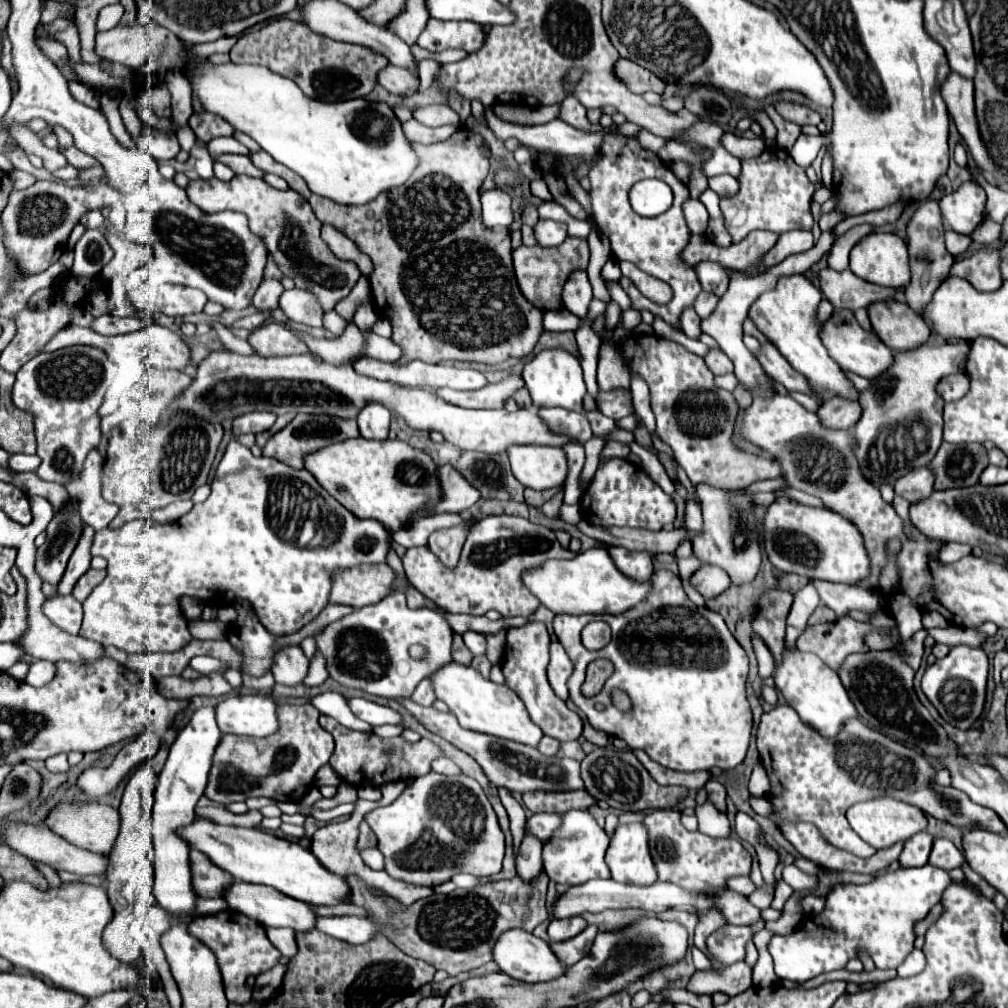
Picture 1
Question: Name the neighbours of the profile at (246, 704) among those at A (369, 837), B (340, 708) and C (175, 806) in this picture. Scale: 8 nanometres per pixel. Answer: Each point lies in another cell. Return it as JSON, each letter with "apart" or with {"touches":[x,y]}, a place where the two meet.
{"A":"apart","B":"apart","C":{"touches":[216,721]}}

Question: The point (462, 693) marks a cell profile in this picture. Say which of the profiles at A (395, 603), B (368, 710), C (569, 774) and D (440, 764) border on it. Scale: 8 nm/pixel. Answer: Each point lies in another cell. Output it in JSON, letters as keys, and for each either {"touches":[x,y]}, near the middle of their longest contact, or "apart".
{"A":{"touches":[437,668]},"B":"apart","C":{"touches":[488,733]},"D":"apart"}

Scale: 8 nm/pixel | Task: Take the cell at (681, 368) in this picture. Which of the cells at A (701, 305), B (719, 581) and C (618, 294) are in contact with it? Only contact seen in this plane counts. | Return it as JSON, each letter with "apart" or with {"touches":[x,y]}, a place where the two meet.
{"A":"apart","B":"apart","C":"apart"}

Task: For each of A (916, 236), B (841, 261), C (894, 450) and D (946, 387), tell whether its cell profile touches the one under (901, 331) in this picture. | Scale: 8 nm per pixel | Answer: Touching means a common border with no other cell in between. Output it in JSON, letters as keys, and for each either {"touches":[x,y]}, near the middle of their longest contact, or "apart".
{"A":{"touches":[913,309]},"B":"apart","C":{"touches":[910,349]},"D":"apart"}

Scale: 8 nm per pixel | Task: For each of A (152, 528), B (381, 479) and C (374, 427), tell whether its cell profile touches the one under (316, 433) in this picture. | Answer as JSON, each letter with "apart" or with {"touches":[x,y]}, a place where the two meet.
{"A":{"touches":[282,462]},"B":{"touches":[327,445]},"C":{"touches":[358,427]}}

